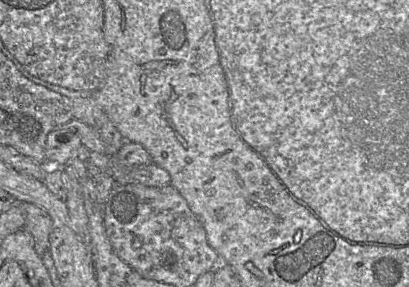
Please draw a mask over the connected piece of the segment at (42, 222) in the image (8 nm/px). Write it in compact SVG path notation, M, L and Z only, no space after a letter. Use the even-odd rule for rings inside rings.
M28 202L18 203L25 213L24 228L35 242L38 255L43 255L50 248L51 217L42 208Z

